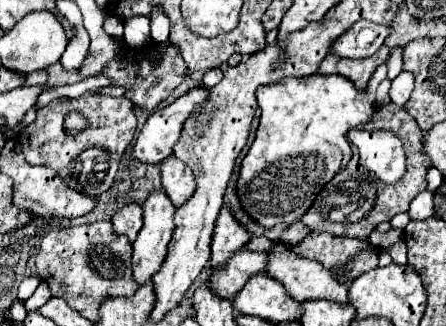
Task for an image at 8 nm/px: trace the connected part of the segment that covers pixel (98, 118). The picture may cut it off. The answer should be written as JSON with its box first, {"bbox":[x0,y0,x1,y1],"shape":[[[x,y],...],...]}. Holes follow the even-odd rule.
{"bbox":[19,88,137,198],"shape":[[[95,88],[87,90],[75,100],[53,100],[39,108],[37,120],[21,132],[19,144],[23,146],[23,154],[29,164],[53,168],[73,190],[97,198],[111,188],[119,160],[135,136],[135,128],[137,118],[133,112],[133,102],[129,98],[103,96]],[[69,112],[79,112],[87,120],[85,130],[75,136],[65,134],[65,116]]]}

